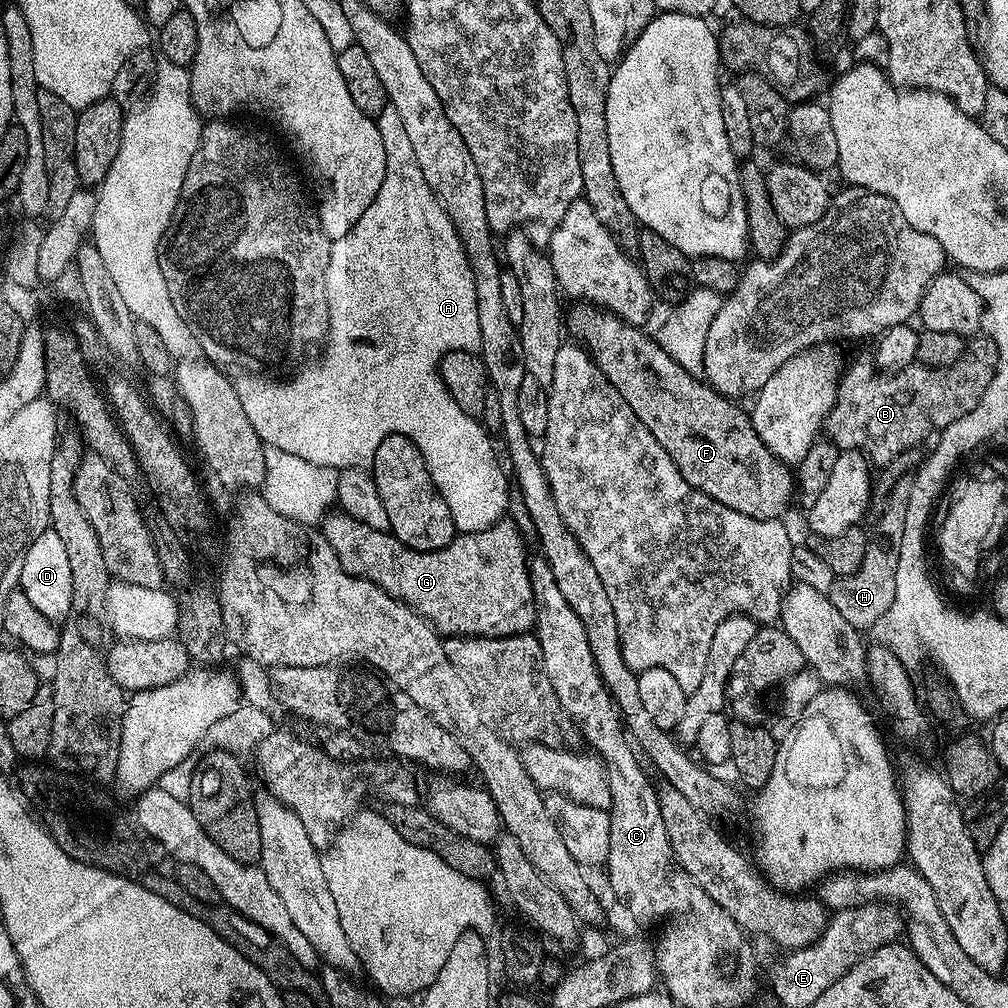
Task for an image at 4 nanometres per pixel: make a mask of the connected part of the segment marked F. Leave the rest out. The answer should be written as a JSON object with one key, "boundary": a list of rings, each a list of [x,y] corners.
{"boundary":[[[587,302],[573,303],[573,308],[566,312],[566,328],[586,345],[592,360],[602,370],[604,377],[611,382],[626,398],[630,410],[638,420],[662,442],[662,450],[674,458],[674,466],[702,494],[722,502],[722,506],[730,506],[730,510],[738,510],[747,516],[753,516],[759,520],[775,520],[783,517],[788,503],[793,502],[797,495],[797,477],[793,469],[779,460],[758,438],[758,434],[752,425],[752,417],[736,405],[735,399],[723,396],[717,392],[711,384],[705,382],[700,376],[692,376],[666,350],[659,339],[650,337],[644,333],[643,327],[628,324],[615,316],[613,312],[605,312]]]}

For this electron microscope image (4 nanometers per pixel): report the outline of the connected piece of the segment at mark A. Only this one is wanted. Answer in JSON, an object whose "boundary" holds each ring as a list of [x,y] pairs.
{"boundary":[[[391,106],[383,108],[380,115],[375,117],[376,125],[378,126],[378,134],[382,134],[382,146],[386,150],[386,174],[382,178],[382,186],[378,190],[378,194],[374,198],[374,202],[370,202],[370,206],[366,206],[366,214],[362,214],[362,218],[358,218],[358,222],[354,222],[354,226],[350,230],[350,234],[346,234],[342,238],[332,241],[332,249],[330,250],[330,262],[326,270],[326,294],[328,295],[328,335],[326,343],[323,345],[324,357],[321,358],[320,364],[308,364],[293,380],[271,380],[271,375],[268,374],[240,374],[235,377],[236,393],[242,402],[242,410],[246,414],[246,418],[250,418],[250,426],[254,426],[254,430],[258,434],[258,438],[265,446],[269,448],[277,448],[285,451],[286,454],[294,454],[297,458],[304,458],[308,462],[316,463],[318,466],[330,467],[334,469],[341,468],[362,468],[365,470],[371,469],[374,462],[374,454],[378,450],[378,446],[386,437],[399,434],[401,436],[409,436],[420,448],[422,458],[426,462],[426,466],[432,472],[432,480],[436,483],[436,489],[442,494],[442,498],[446,502],[446,506],[450,506],[450,518],[454,518],[454,526],[457,533],[465,532],[481,532],[490,526],[494,526],[505,515],[504,507],[508,504],[508,484],[510,488],[510,480],[500,469],[500,460],[496,457],[496,452],[492,449],[493,437],[486,431],[483,423],[477,417],[466,414],[466,410],[462,410],[462,406],[458,406],[458,402],[454,402],[454,398],[450,394],[450,390],[446,390],[446,382],[440,377],[440,359],[451,352],[475,352],[480,351],[480,339],[482,338],[482,330],[478,328],[478,294],[474,290],[474,274],[470,270],[470,262],[468,256],[464,253],[464,247],[460,244],[458,234],[454,230],[454,222],[450,222],[450,218],[442,210],[442,206],[436,201],[436,196],[430,190],[430,186],[426,186],[426,178],[422,178],[422,170],[418,170],[418,162],[414,158],[414,150],[410,147],[410,137],[406,134],[405,128],[402,126],[402,117],[398,115],[398,110],[394,110]]]}

